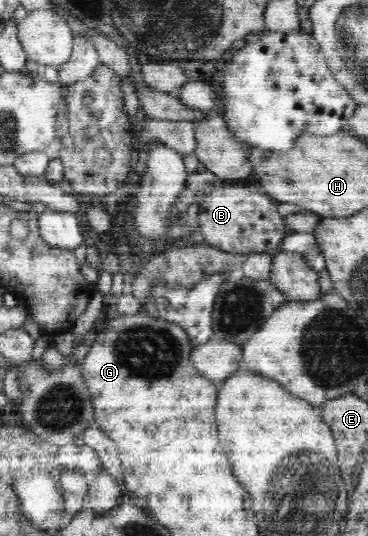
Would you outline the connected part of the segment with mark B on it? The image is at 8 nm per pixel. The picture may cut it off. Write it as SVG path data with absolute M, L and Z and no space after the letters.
M225 182L213 185L199 196L198 226L210 247L227 253L247 256L254 253L276 253L288 233L285 221L277 211L277 202L265 192L246 185Z

